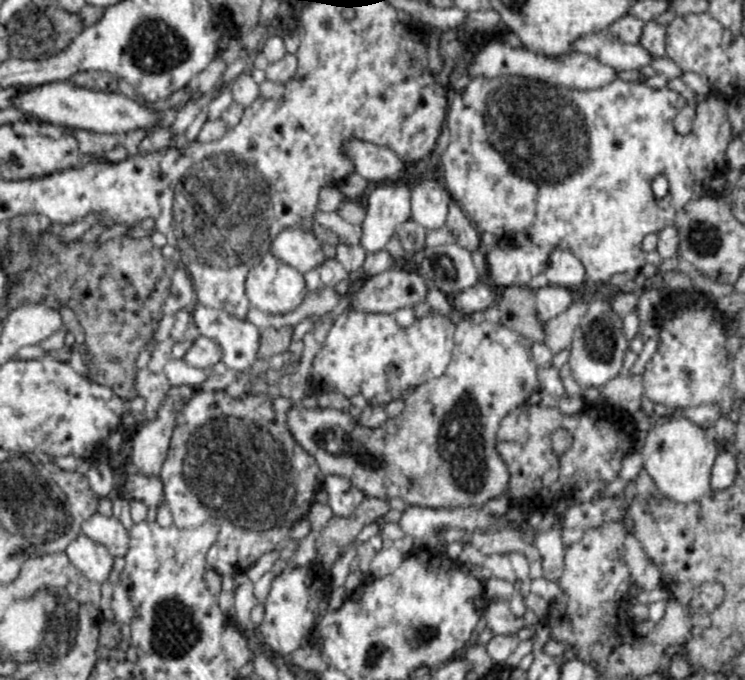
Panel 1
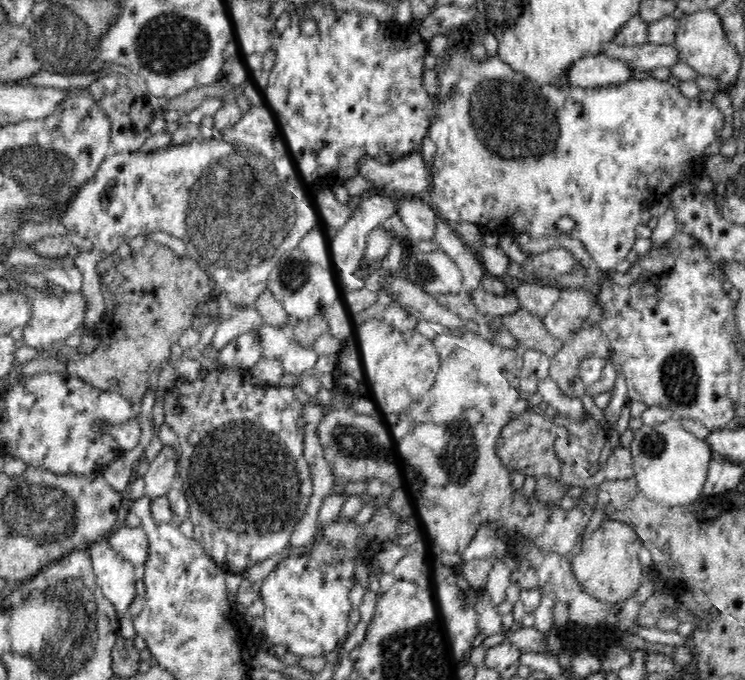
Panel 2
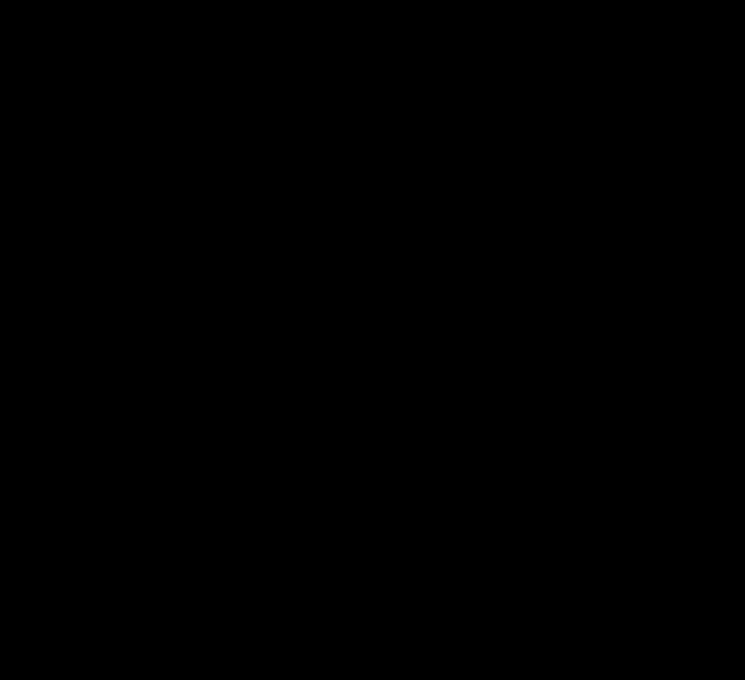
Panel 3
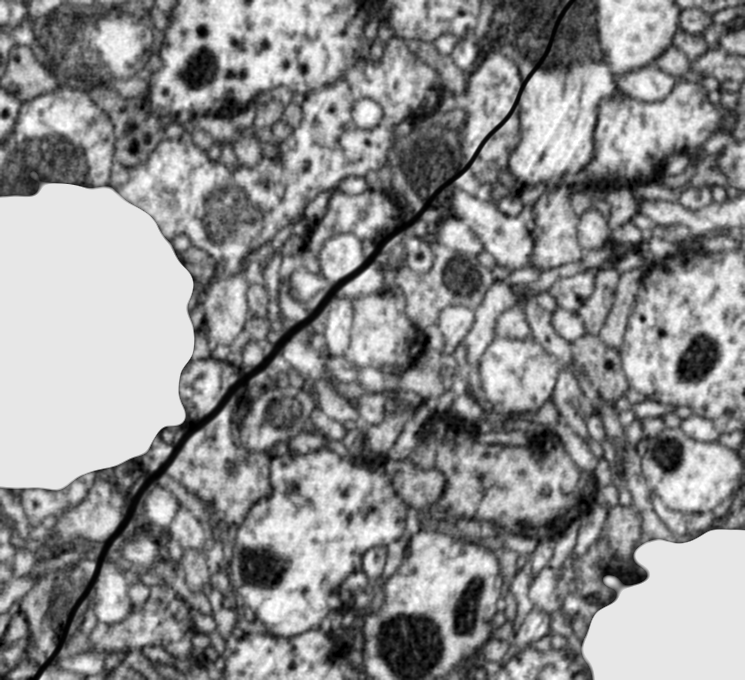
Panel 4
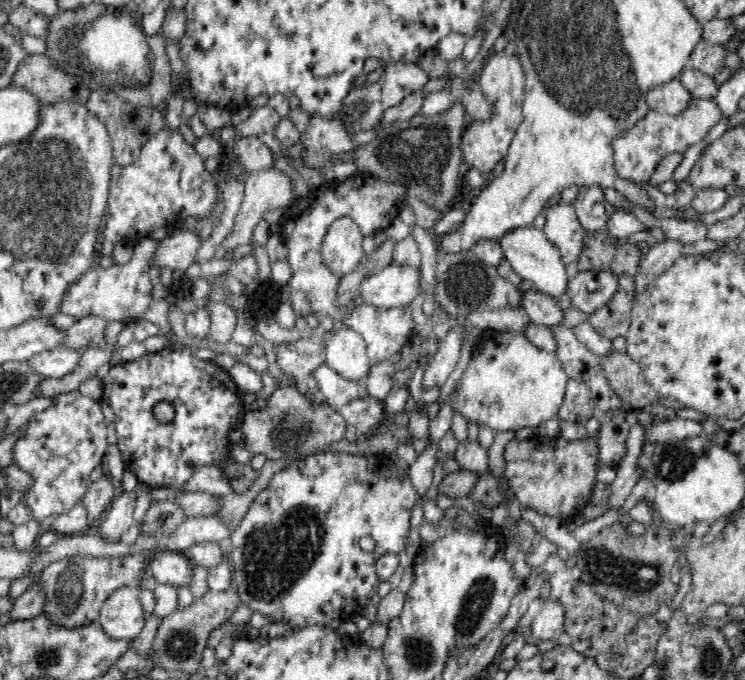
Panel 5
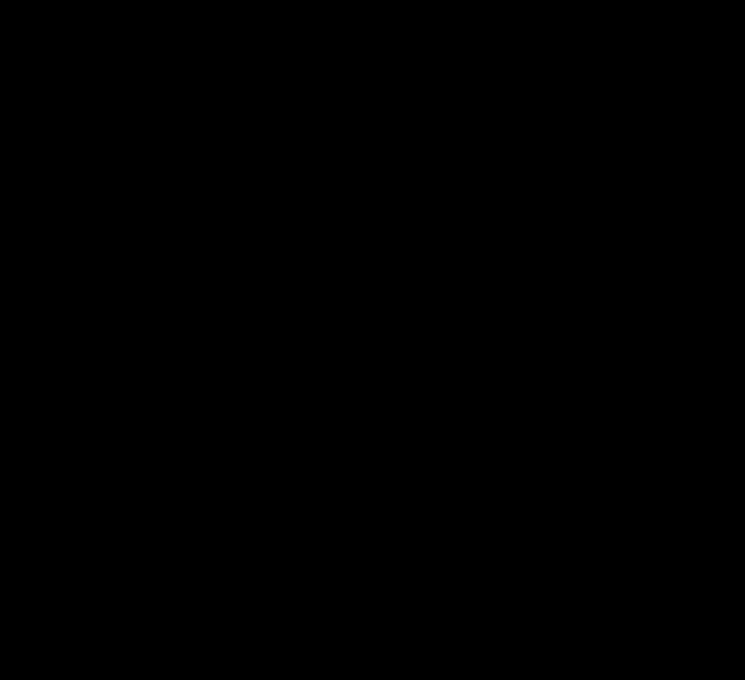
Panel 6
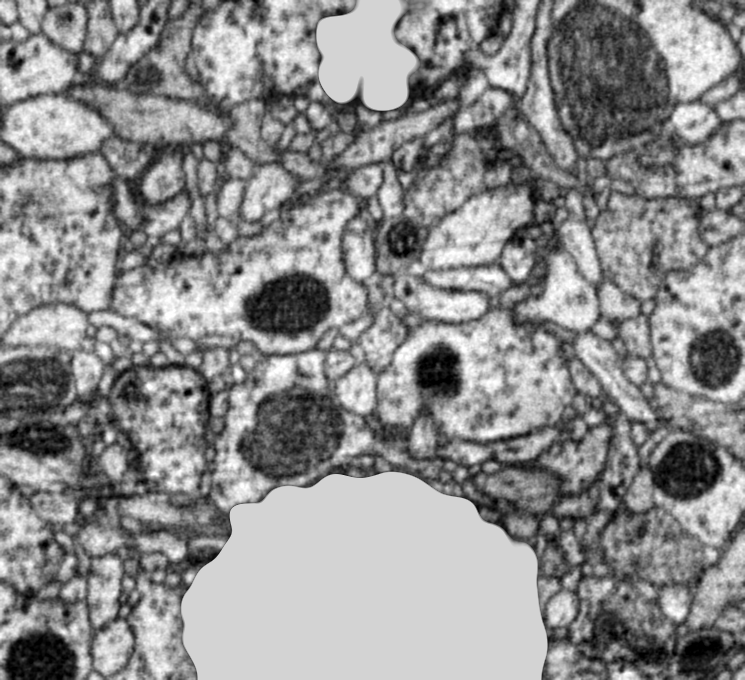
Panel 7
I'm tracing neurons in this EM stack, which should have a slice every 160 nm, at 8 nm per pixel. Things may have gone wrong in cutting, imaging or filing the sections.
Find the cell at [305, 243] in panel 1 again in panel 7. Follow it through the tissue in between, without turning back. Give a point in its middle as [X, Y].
[359, 249]

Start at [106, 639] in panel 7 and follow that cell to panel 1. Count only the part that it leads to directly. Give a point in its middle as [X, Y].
[94, 561]

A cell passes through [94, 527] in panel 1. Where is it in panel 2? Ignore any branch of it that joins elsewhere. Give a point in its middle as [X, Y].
[132, 543]

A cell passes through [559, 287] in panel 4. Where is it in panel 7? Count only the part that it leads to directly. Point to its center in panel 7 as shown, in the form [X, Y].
[616, 305]

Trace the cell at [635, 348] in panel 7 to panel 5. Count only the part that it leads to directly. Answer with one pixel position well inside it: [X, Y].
[614, 321]

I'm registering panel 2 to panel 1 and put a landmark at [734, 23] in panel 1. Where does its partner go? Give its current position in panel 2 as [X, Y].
[726, 18]

